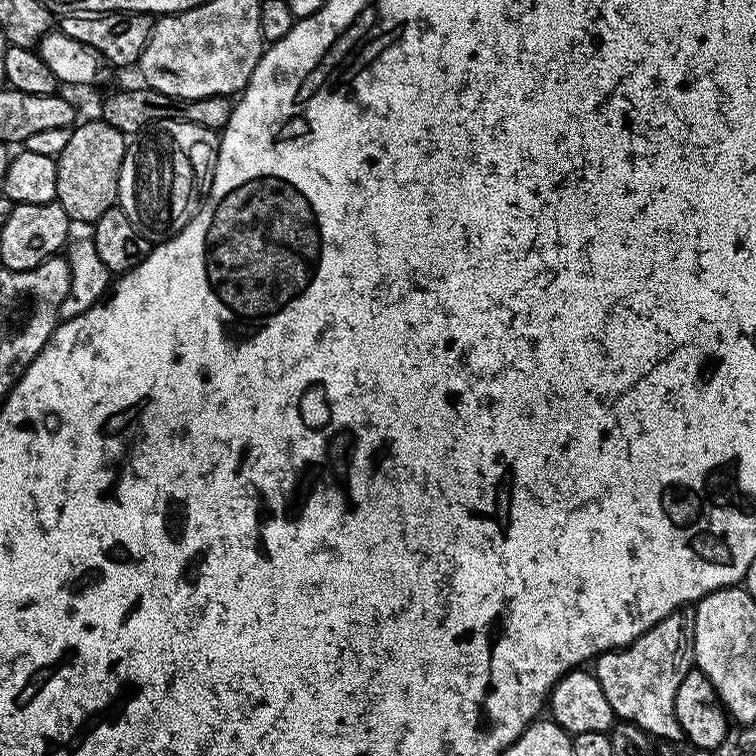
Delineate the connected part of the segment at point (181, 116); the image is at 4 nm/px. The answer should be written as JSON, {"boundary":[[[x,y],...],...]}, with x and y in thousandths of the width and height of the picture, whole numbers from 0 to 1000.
{"boundary":[[[194,114],[184,115],[164,116],[160,122],[148,122],[139,130],[131,152],[142,164],[151,167],[151,172],[165,177],[184,177],[197,164],[208,164],[212,159],[239,159],[290,176],[304,161],[310,136],[307,127],[274,127],[272,130],[242,132],[234,127],[221,127]]]}

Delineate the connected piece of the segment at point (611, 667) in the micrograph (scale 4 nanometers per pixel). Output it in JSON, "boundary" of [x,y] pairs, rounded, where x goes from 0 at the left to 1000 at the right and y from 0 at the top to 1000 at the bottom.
{"boundary":[[[906,802],[876,817],[876,823],[854,833],[852,841],[845,841],[831,856],[815,857],[791,869],[786,890],[816,954],[841,958],[864,976],[905,979],[897,944],[892,944],[892,923],[897,923],[902,897],[918,884],[919,827],[919,808]]]}

